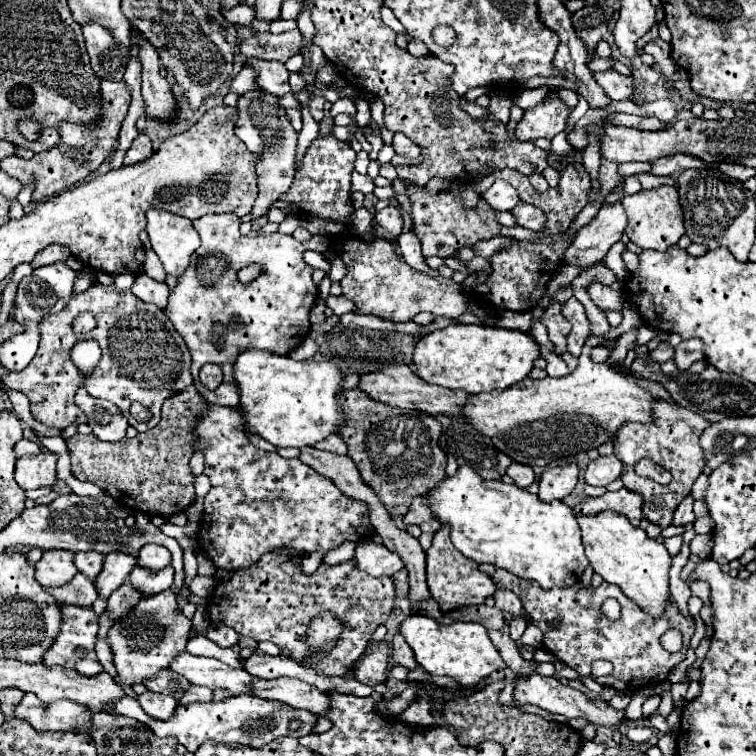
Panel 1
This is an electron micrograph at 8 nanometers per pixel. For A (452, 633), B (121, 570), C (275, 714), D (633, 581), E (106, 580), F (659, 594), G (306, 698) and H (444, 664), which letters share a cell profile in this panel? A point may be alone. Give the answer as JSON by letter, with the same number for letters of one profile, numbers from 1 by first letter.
{"A":1,"B":2,"C":3,"D":4,"E":2,"F":4,"G":5,"H":1}

